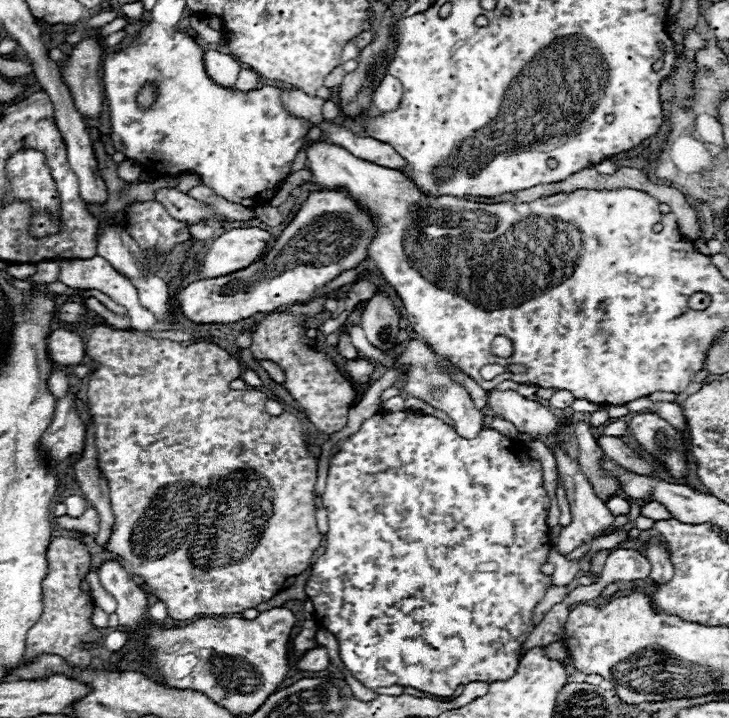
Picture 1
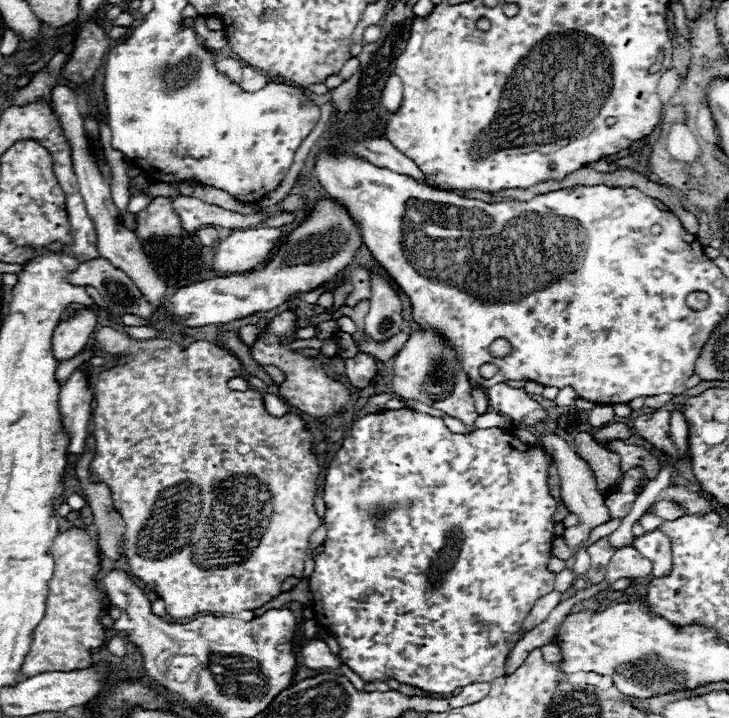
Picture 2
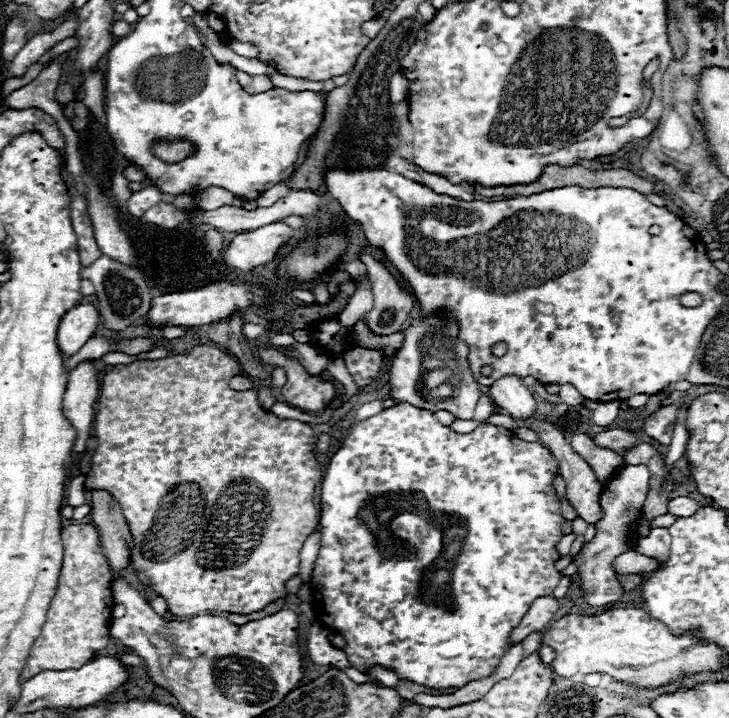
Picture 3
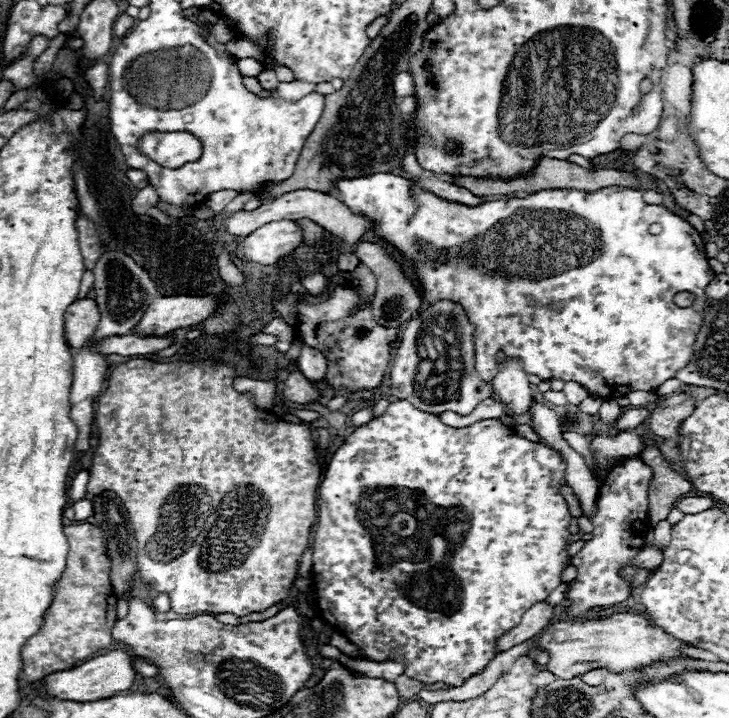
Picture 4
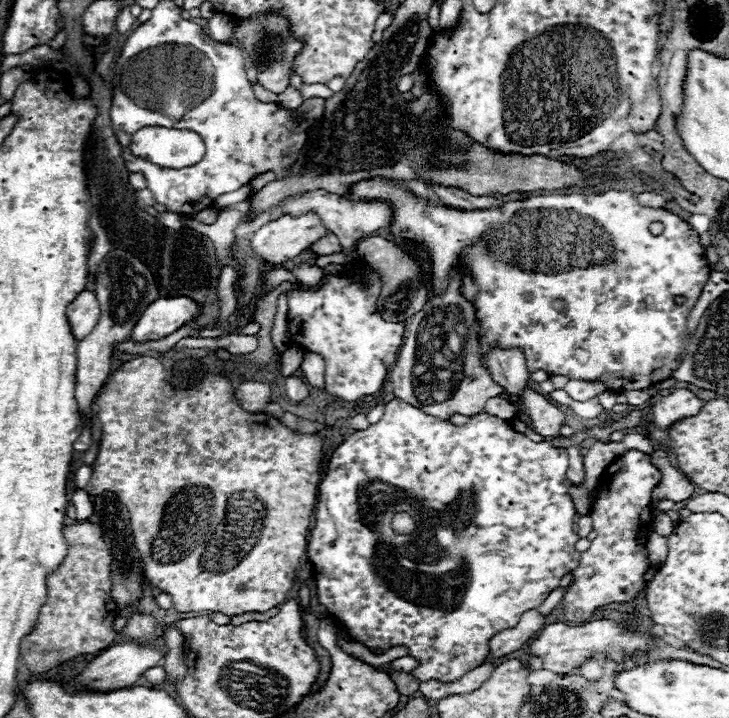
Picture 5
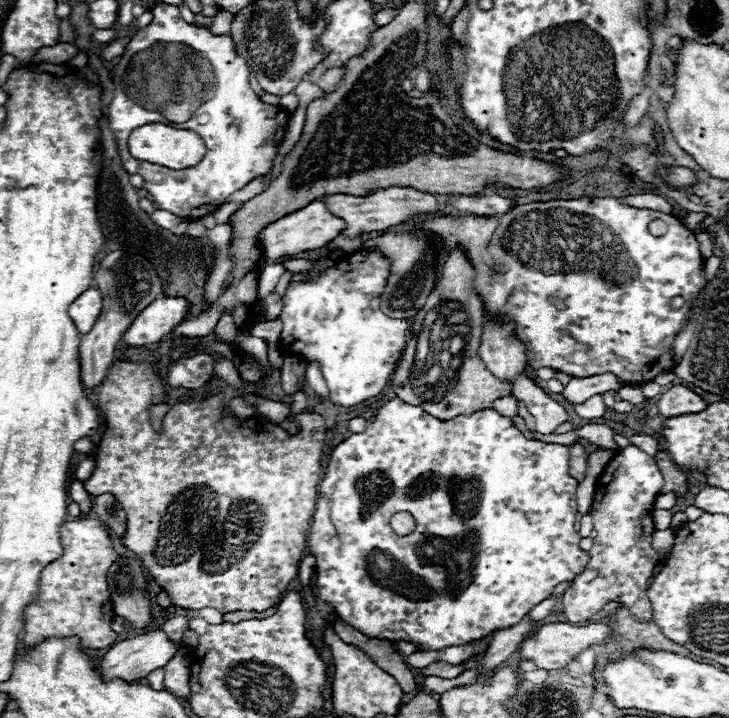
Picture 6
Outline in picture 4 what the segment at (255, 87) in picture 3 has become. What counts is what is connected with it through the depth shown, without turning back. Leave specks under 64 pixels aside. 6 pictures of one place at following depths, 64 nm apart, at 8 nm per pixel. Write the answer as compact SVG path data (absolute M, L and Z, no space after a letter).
M262 68L262 72L256 76L258 78L258 82L260 82L260 86L264 88L264 90L268 90L268 92L272 92L272 90L276 90L278 88L278 78L276 78L276 72L274 70L270 70L270 68Z

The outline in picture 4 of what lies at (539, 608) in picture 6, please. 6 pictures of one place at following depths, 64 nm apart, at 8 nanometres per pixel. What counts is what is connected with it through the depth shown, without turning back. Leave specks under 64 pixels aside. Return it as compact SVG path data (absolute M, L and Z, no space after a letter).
M560 584L556 590L550 592L550 596L546 598L546 604L550 604L550 606L558 606L558 604L566 598L566 594L568 594L568 586L566 586L566 584Z

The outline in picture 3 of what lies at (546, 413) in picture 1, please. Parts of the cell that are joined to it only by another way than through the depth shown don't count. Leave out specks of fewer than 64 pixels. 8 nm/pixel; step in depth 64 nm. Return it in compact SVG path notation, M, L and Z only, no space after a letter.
M504 376L496 380L488 390L490 400L512 418L530 418L538 406L532 390L518 376Z

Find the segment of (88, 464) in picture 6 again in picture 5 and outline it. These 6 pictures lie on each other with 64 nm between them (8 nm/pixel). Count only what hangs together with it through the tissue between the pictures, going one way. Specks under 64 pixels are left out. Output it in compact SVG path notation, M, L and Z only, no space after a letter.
M83 465L77 469L74 475L75 488L84 489L92 476L92 467Z

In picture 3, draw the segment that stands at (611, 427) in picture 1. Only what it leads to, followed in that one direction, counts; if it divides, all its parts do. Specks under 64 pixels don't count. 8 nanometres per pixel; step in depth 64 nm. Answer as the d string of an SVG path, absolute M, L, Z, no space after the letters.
M612 428L612 430L606 430L606 432L596 434L596 436L594 436L594 442L596 442L600 448L608 448L608 450L614 450L616 454L624 456L626 450L630 450L632 446L636 446L636 436L634 436L634 432L630 432L630 430Z

